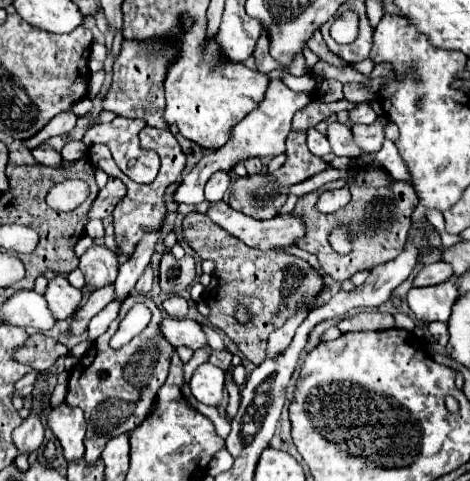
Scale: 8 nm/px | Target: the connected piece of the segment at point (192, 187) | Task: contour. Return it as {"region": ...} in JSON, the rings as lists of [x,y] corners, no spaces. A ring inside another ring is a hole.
{"region":[[[280,79],[270,81],[266,101],[262,101],[260,109],[252,111],[244,121],[240,121],[240,125],[236,125],[236,129],[232,131],[232,137],[228,139],[228,143],[224,147],[220,147],[218,151],[212,151],[212,153],[202,157],[202,161],[178,185],[178,189],[174,193],[174,201],[178,205],[180,203],[198,205],[198,203],[204,201],[204,185],[206,185],[206,181],[216,171],[230,171],[236,163],[246,161],[250,157],[276,157],[276,155],[284,153],[284,141],[286,141],[288,133],[292,131],[294,113],[304,109],[312,99],[314,99],[312,93],[296,93],[296,91],[288,89]]]}

